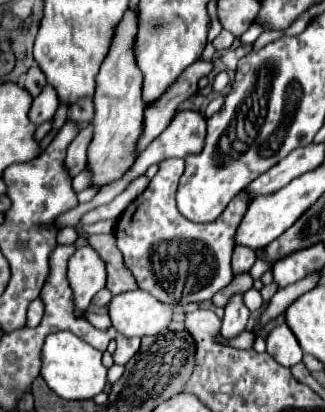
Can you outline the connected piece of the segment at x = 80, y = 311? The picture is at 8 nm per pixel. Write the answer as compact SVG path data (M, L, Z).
M78 248L76 254L68 262L68 282L72 282L74 310L78 318L86 318L92 326L98 329L111 327L108 314L95 314L88 311L92 296L104 288L106 274L104 262L92 248Z

